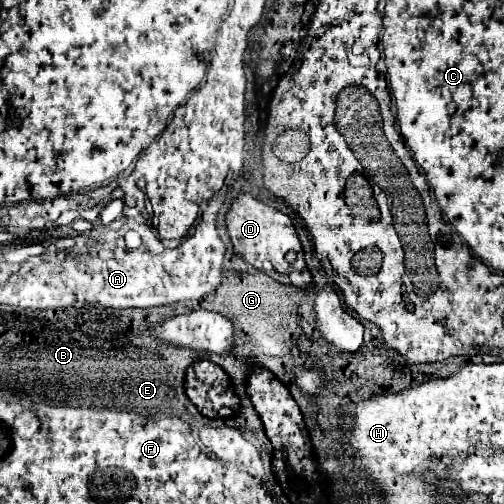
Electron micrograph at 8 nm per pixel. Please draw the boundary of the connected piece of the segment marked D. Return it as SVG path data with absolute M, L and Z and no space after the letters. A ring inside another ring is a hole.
M240 193L226 213L226 229L228 229L228 235L230 235L230 241L232 241L236 255L240 255L246 263L250 263L252 267L256 267L268 275L272 275L272 267L276 267L276 271L280 275L286 275L288 281L296 287L310 285L310 273L308 273L306 263L304 263L302 245L300 245L298 233L292 225L292 219L288 215L276 211L274 207L270 207L258 199L254 199L250 193ZM288 251L298 253L298 259L294 263L288 263L284 259L284 255Z

